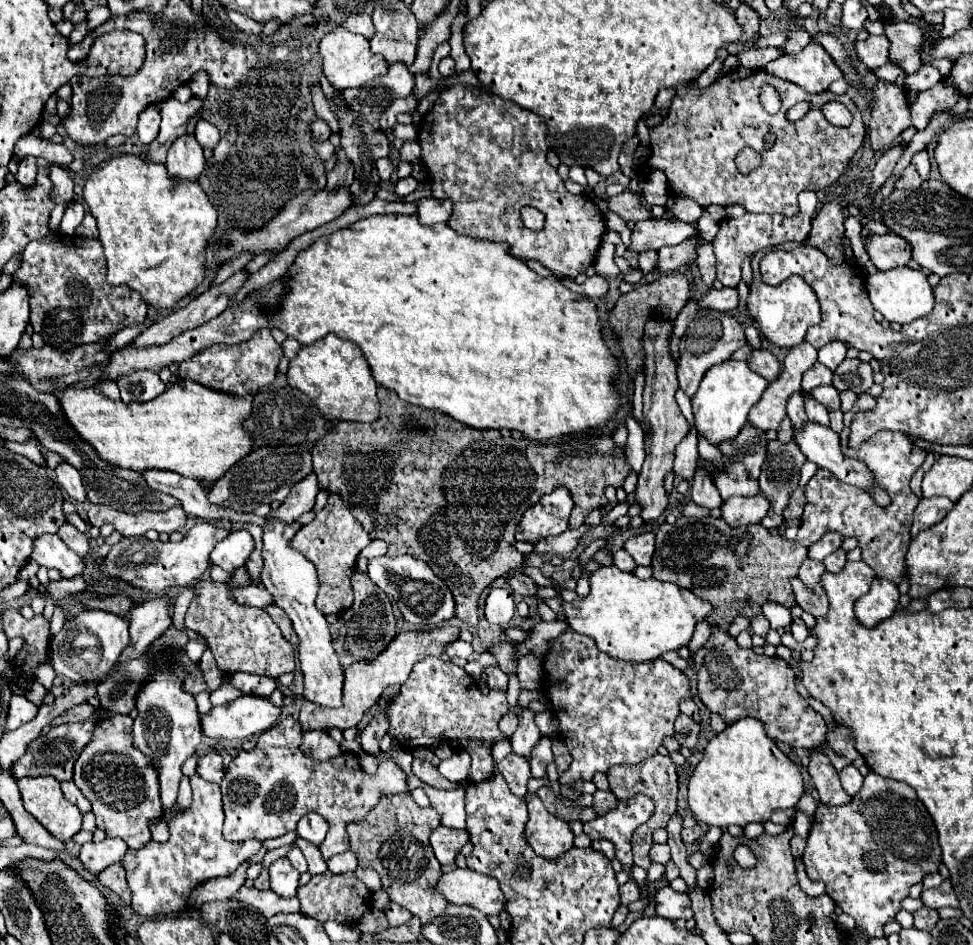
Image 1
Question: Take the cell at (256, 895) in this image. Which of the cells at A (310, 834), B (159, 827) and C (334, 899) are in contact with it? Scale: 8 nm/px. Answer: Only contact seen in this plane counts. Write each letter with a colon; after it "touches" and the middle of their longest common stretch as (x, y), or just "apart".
A: apart
B: apart
C: touches (299, 902)

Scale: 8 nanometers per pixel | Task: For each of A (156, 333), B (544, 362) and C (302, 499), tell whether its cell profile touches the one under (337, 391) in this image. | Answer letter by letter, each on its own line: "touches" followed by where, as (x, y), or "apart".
A: apart
B: touches (355, 346)
C: apart

